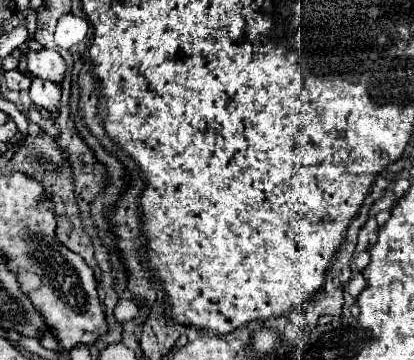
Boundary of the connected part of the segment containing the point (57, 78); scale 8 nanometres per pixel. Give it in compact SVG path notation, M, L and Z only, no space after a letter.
M42 49L40 53L28 51L26 61L28 61L30 73L34 73L40 79L48 79L48 81L62 85L64 73L66 73L66 63L58 51L54 51L54 49Z

